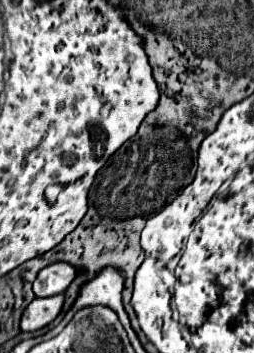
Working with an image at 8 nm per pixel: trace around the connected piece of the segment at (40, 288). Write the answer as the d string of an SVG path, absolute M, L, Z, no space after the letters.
M67 261L51 263L39 271L33 283L33 291L37 297L51 297L63 293L73 279L75 279L75 267L71 263Z

